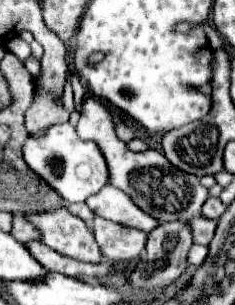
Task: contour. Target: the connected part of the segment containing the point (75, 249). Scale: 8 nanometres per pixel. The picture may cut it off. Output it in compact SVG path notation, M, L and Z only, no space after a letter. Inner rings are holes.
M66 208L30 214L26 218L42 232L42 242L52 250L80 262L102 262L92 230L84 220L70 214Z

